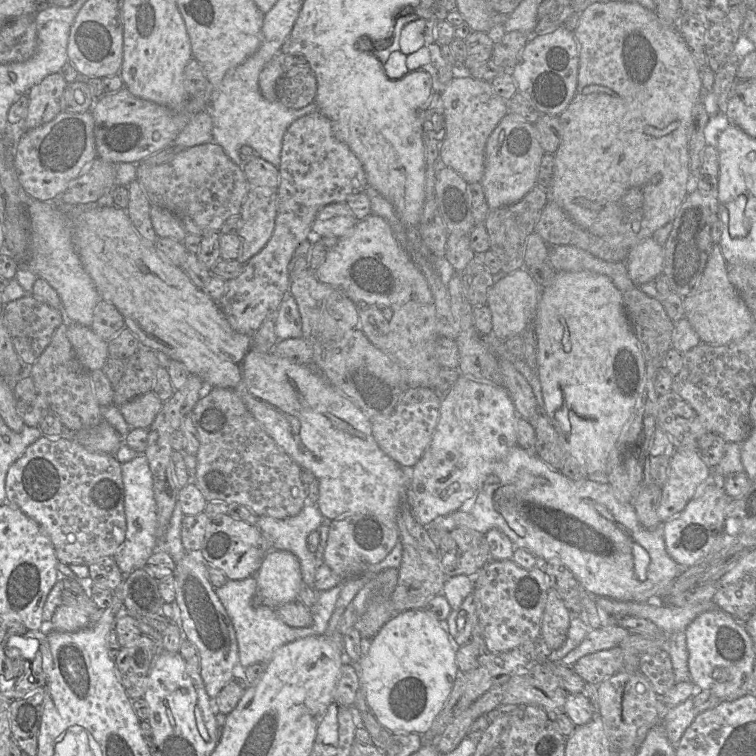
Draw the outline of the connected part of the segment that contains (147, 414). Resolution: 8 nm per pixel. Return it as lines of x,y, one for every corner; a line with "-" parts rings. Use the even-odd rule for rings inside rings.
150,391
122,404
119,408
131,429
148,430
163,404
154,391

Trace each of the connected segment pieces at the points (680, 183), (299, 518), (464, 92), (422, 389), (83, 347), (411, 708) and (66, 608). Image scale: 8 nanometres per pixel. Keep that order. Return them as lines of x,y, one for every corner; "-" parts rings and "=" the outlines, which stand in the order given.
608,1
588,3
580,14
574,32
579,45
578,91
569,107
558,117
561,123
561,143
555,153
555,165
550,199
556,201
578,223
598,236
622,236
628,247
634,247
642,240
652,237
662,226
672,222
688,195
689,140
693,112
702,99
701,72
696,66
691,49
677,27
663,22
655,11
648,10
635,2
=
306,502
303,509
296,516
278,519
269,516
260,516
256,525
260,529
262,536
268,543
269,550
285,550
293,553
299,560
302,580
309,587
314,588
314,578
317,568
315,554
312,553
307,546
307,536
313,531
317,531
322,524
329,525
330,521
325,519
319,511
316,503
=
459,72
441,93
446,135
439,162
456,171
468,184
481,182
484,174
485,147
489,136
509,112
508,102
498,96
485,80
=
411,386
400,398
394,412
384,418
372,418
372,434
390,458
404,469
414,467
429,447
437,427
441,409
441,394
425,386
=
69,323
68,339
76,357
89,372
102,369
108,354
108,342
99,337
91,327
78,323
=
407,609
404,611
398,611
374,636
371,643
369,643
367,653
361,657
357,664
355,664
356,669
358,670
359,687
364,692
368,707
378,722
390,733
406,732
416,733
422,737
427,736
433,726
433,723
442,712
450,696
454,682
459,674
456,663
456,651
458,647
458,645
453,645
451,643
450,636
441,627
440,621
436,620
425,609
=
88,589
76,595
79,596
76,605
61,604
56,609
50,623
51,630
75,632
89,627
99,619
101,609
91,599

